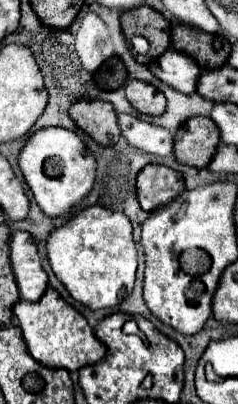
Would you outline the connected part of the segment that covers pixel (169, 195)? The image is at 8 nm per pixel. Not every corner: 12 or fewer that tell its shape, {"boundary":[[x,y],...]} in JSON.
{"boundary":[[146,165],[136,179],[144,211],[174,201],[186,187],[182,173]]}

